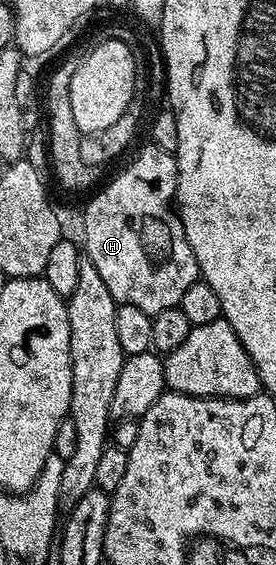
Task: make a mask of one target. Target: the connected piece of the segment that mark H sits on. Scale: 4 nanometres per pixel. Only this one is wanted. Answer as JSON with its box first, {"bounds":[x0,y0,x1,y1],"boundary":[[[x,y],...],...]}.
{"bounds":[82,145,200,315],"boundary":[[[145,145],[145,149],[85,207],[82,249],[87,261],[98,267],[98,275],[102,275],[117,305],[139,307],[155,315],[158,311],[179,306],[186,287],[200,277],[200,268],[194,259],[194,251],[190,251],[190,243],[186,243],[186,231],[174,204],[176,158],[157,145]]]}

